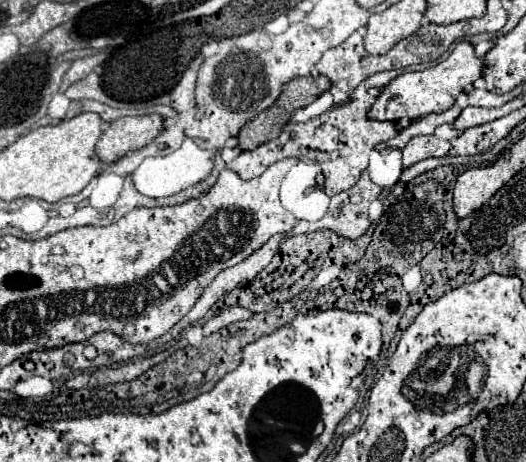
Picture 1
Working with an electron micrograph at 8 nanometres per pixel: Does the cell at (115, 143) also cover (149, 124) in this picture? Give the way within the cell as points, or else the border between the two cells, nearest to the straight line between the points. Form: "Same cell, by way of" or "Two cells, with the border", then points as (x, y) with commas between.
Same cell, by way of (130, 136)

